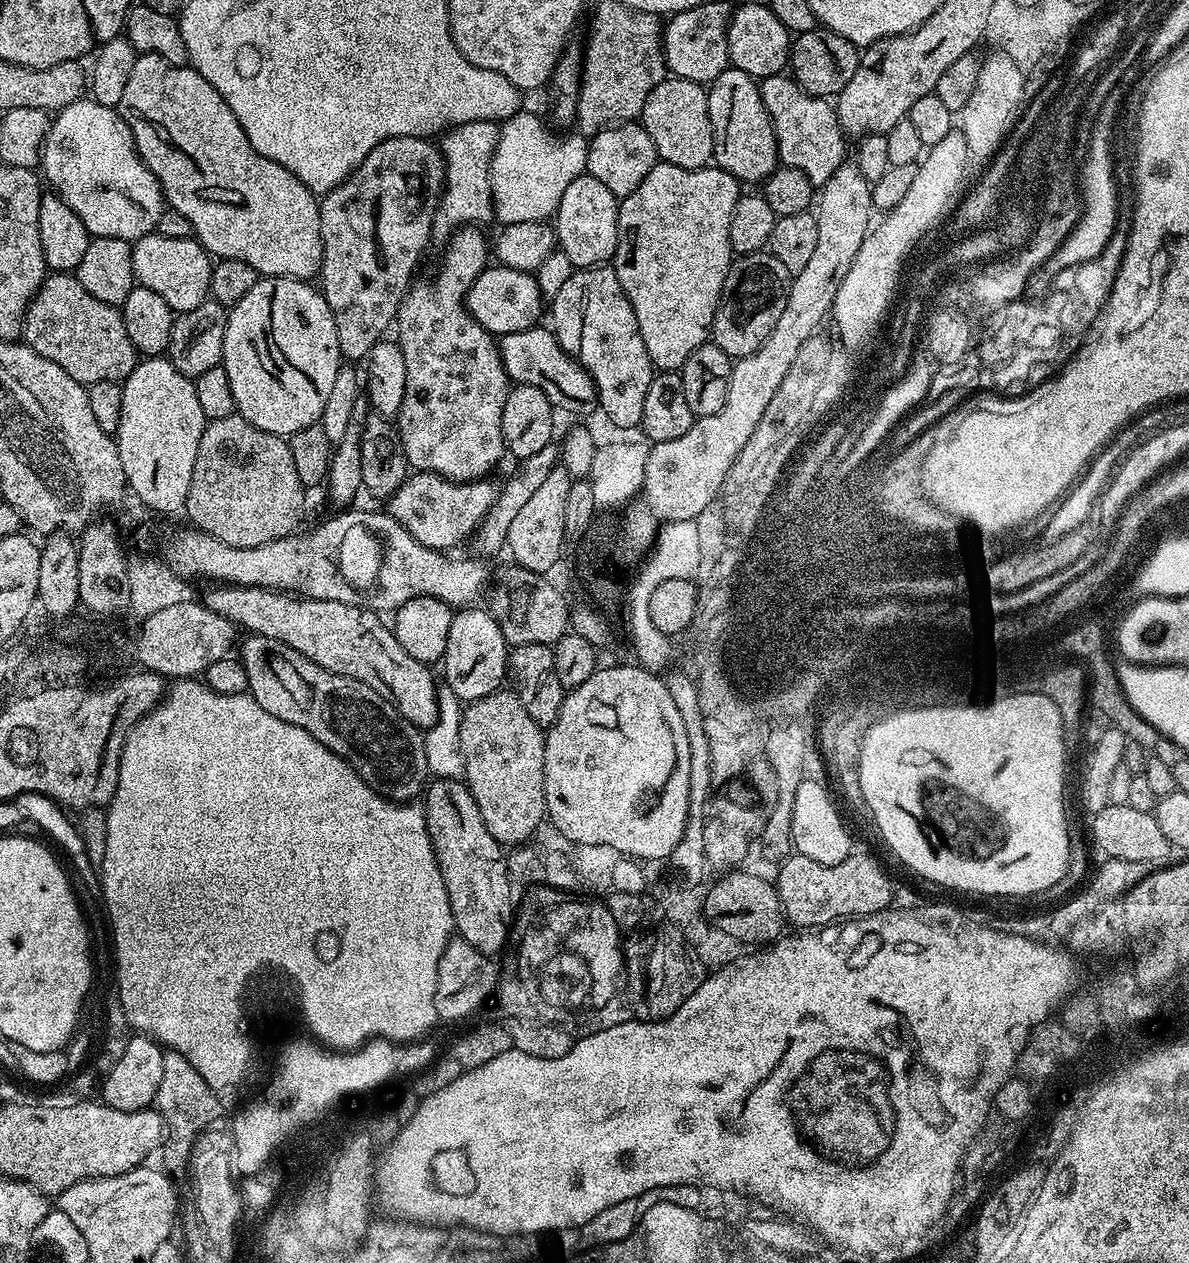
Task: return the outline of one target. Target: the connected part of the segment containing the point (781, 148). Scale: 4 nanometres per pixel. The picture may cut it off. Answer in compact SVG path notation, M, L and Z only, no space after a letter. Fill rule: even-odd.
M791 75L766 76L759 81L760 93L762 94L762 106L766 106L766 114L770 114L774 134L776 135L776 149L780 155L779 163L785 168L802 170L806 178L814 186L823 186L838 170L838 166L845 163L844 140L846 133L840 126L840 119L836 117L835 107L823 96L812 96L806 90L797 86Z

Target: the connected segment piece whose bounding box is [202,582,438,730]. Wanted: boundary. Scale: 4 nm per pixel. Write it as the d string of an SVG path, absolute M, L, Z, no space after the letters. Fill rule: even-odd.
M223 582L205 588L208 588L202 595L205 606L214 610L214 614L222 614L222 618L231 620L237 629L274 638L298 650L298 654L310 658L310 662L318 662L318 666L334 674L342 674L370 686L374 694L395 706L401 718L415 728L426 730L434 726L438 718L438 680L436 684L432 677L433 669L418 662L418 658L410 658L410 654L398 646L398 638L391 627L383 624L377 613L346 602L297 598L270 588Z

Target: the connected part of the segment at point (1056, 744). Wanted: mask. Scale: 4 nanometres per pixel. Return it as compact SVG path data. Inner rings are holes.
M1040 690L1013 691L1009 700L1000 700L1000 704L992 704L992 708L980 708L980 712L972 712L972 708L952 708L952 712L948 712L948 708L932 708L932 712L904 712L904 716L892 716L892 720L884 720L880 728L872 728L872 736L868 736L868 744L864 744L863 747L864 760L857 762L854 780L855 783L860 783L860 796L864 799L864 804L868 807L868 812L872 815L872 820L876 823L885 846L905 864L903 867L909 873L922 875L929 885L941 884L944 888L957 888L960 892L977 892L980 896L1032 896L1035 892L1044 892L1047 888L1054 887L1067 874L1068 863L1072 860L1072 840L1068 837L1068 816L1064 813L1064 734L1066 734L1066 727L1058 714L1058 706L1054 706L1054 702L1050 702L1050 698Z

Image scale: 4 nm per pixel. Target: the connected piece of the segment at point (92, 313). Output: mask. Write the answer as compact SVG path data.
M52 274L45 279L26 310L22 340L85 386L103 380L122 382L138 363L136 347L126 334L119 307L98 302L72 274Z

